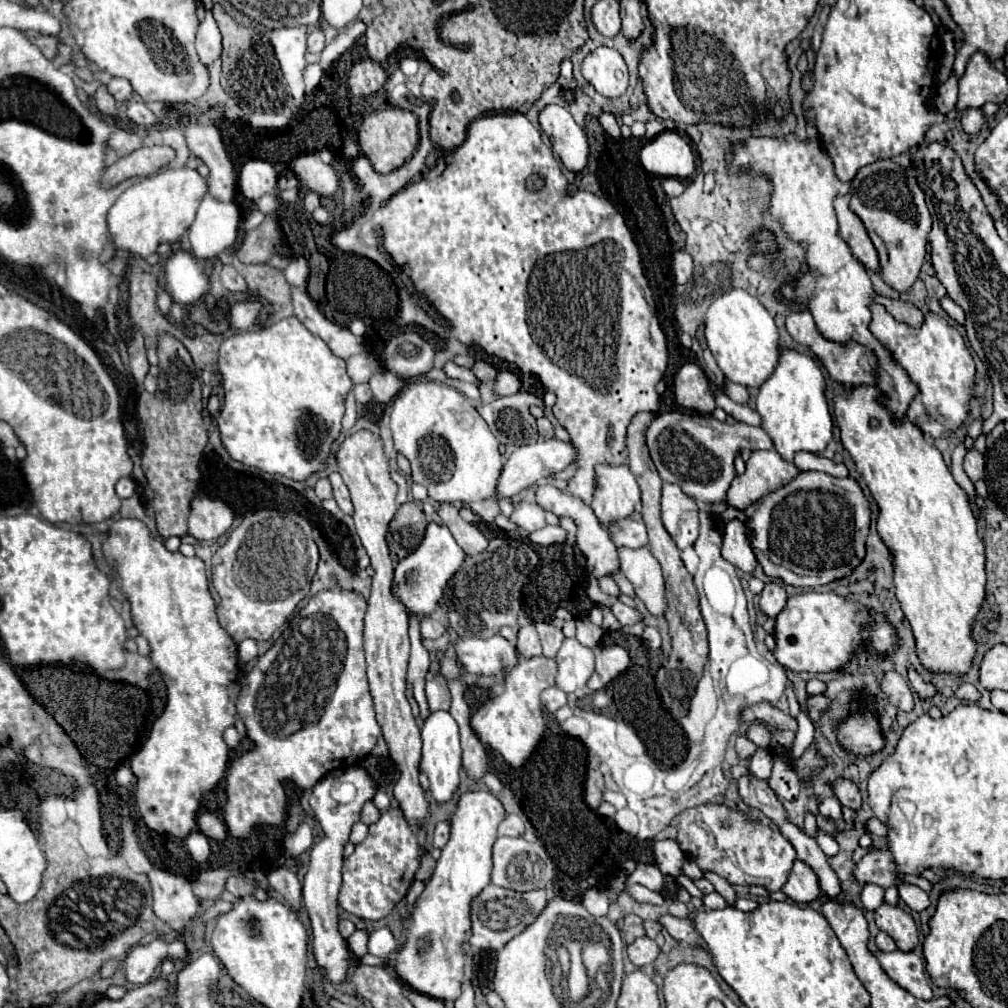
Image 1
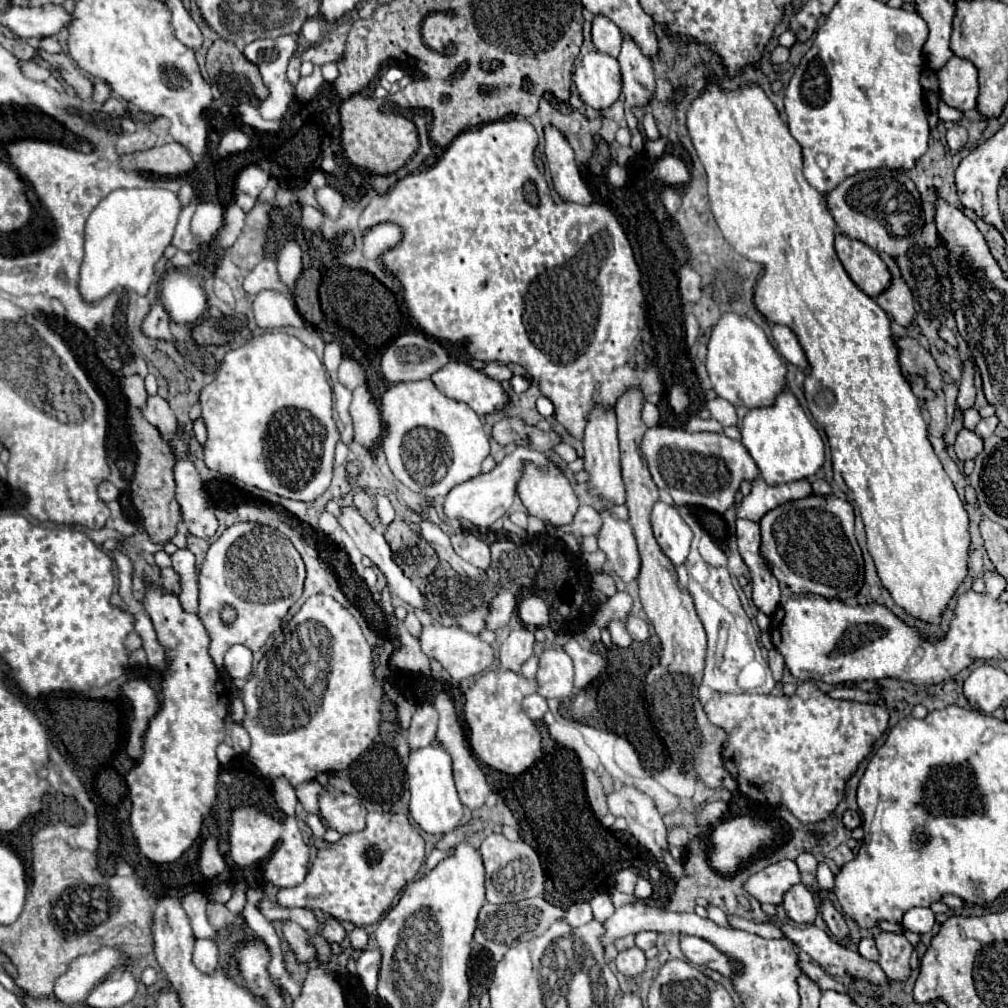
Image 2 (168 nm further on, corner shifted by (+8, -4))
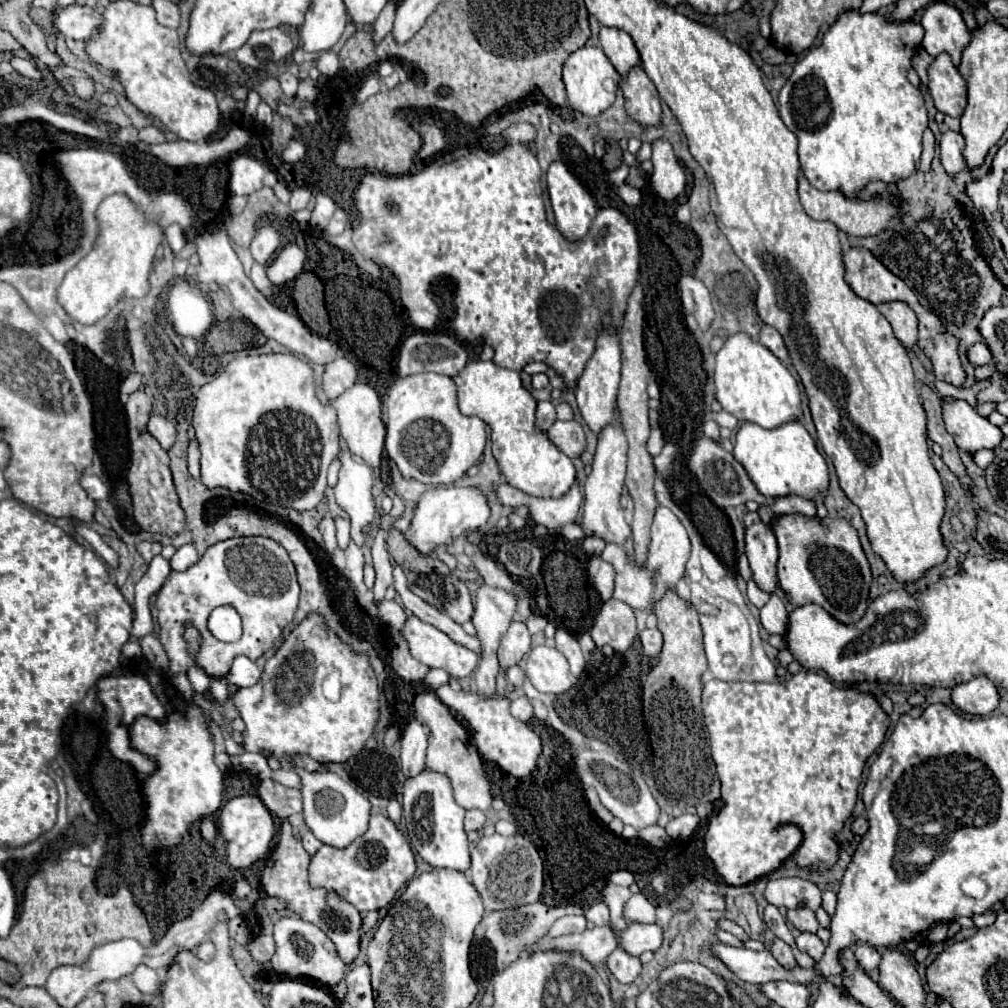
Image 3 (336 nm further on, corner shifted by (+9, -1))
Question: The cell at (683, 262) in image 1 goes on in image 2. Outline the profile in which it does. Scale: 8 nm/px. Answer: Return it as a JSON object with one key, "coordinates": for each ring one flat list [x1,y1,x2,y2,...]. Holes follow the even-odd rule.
{"coordinates":[[684,265,678,271,678,279,680,279,680,295,686,303,694,303,700,299,700,275,690,267]]}

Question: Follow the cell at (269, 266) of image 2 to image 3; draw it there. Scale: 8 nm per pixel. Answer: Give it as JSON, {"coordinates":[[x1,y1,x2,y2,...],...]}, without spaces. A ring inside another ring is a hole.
{"coordinates":[[267,224,267,226,257,228,249,250,251,250,251,254,253,254,253,258,257,262,265,264,265,262,269,262,273,258,273,254,279,250,279,246,281,246,279,232,271,224]]}

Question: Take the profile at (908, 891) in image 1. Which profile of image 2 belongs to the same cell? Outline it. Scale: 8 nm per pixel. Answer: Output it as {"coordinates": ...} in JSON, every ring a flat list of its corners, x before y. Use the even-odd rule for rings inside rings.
{"coordinates":[[912,907,904,913,902,925,914,933,928,933,934,927,934,913,928,907]]}

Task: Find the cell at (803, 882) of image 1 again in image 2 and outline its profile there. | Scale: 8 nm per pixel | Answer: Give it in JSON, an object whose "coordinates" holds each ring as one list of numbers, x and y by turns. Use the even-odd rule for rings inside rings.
{"coordinates":[[798,883,784,893,782,907,784,907,786,915,796,923,812,923,818,915,816,899,804,883]]}

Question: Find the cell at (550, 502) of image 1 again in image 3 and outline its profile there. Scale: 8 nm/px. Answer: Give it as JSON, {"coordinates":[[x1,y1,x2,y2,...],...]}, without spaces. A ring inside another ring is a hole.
{"coordinates":[[477,360,469,362,453,380,459,388,459,410,465,412,465,416,481,418,491,428,493,456,507,484,539,498,559,498,571,488,575,466,557,446,553,446,547,432,535,426,537,400,523,388,519,372,501,368,495,362]]}

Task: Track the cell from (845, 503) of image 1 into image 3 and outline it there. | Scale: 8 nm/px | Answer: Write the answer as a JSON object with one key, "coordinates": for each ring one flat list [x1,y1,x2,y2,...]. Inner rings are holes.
{"coordinates":[[781,516,773,522,773,530,779,544,777,582,787,600,795,608,811,602,819,604,841,624,861,620,869,602,871,570,857,530,841,518,817,520,805,516]]}

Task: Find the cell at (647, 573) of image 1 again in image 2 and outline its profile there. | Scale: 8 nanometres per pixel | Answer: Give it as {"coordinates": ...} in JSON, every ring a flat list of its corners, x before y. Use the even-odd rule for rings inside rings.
{"coordinates":[[602,509,604,525,598,533,598,547,608,557,610,569,624,581,636,581,640,569,640,557,632,527,626,521,614,519,608,509]]}

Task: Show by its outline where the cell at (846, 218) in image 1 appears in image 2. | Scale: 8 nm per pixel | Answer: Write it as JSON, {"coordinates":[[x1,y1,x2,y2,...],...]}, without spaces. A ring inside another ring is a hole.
{"coordinates":[[836,233,836,253,850,279,870,297,882,293,890,283,890,271,876,251,866,243]]}

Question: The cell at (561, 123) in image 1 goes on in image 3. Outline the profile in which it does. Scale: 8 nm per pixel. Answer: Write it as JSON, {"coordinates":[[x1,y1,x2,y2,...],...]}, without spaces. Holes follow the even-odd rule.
{"coordinates":[[553,162,547,170,547,190,555,212,555,226,569,242,581,240,597,214,591,194,577,182,563,162]]}

